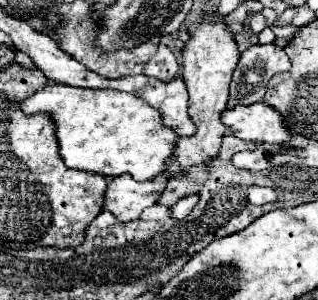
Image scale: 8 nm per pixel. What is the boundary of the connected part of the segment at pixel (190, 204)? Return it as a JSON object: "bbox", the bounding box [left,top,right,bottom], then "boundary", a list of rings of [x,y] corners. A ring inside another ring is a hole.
{"bbox":[171,195,199,219],"boundary":[[[199,195],[183,197],[181,201],[177,201],[177,203],[171,207],[171,215],[173,215],[175,219],[183,219],[183,217],[187,217],[187,215],[191,213],[191,209],[197,205],[197,201],[199,201]]]}

